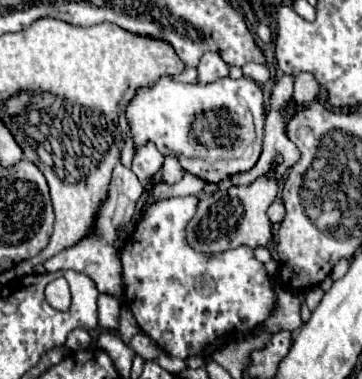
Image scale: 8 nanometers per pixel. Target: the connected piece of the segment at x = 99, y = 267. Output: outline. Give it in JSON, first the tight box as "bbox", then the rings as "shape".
{"bbox":[44,164,144,304],"shape":[[[118,164],[114,168],[112,174],[112,182],[110,182],[110,194],[108,200],[102,204],[98,218],[96,218],[96,228],[94,232],[80,240],[76,246],[62,250],[60,254],[52,256],[50,260],[44,262],[46,272],[58,272],[58,270],[76,270],[76,272],[84,272],[90,278],[94,278],[98,290],[102,294],[112,294],[114,298],[120,298],[120,304],[124,304],[124,282],[122,282],[122,268],[120,268],[120,252],[122,252],[122,240],[118,240],[118,230],[122,224],[126,224],[132,214],[134,214],[134,204],[136,200],[142,196],[144,186],[142,182],[136,178],[136,174],[132,174],[132,170],[124,168],[122,164]]]}

